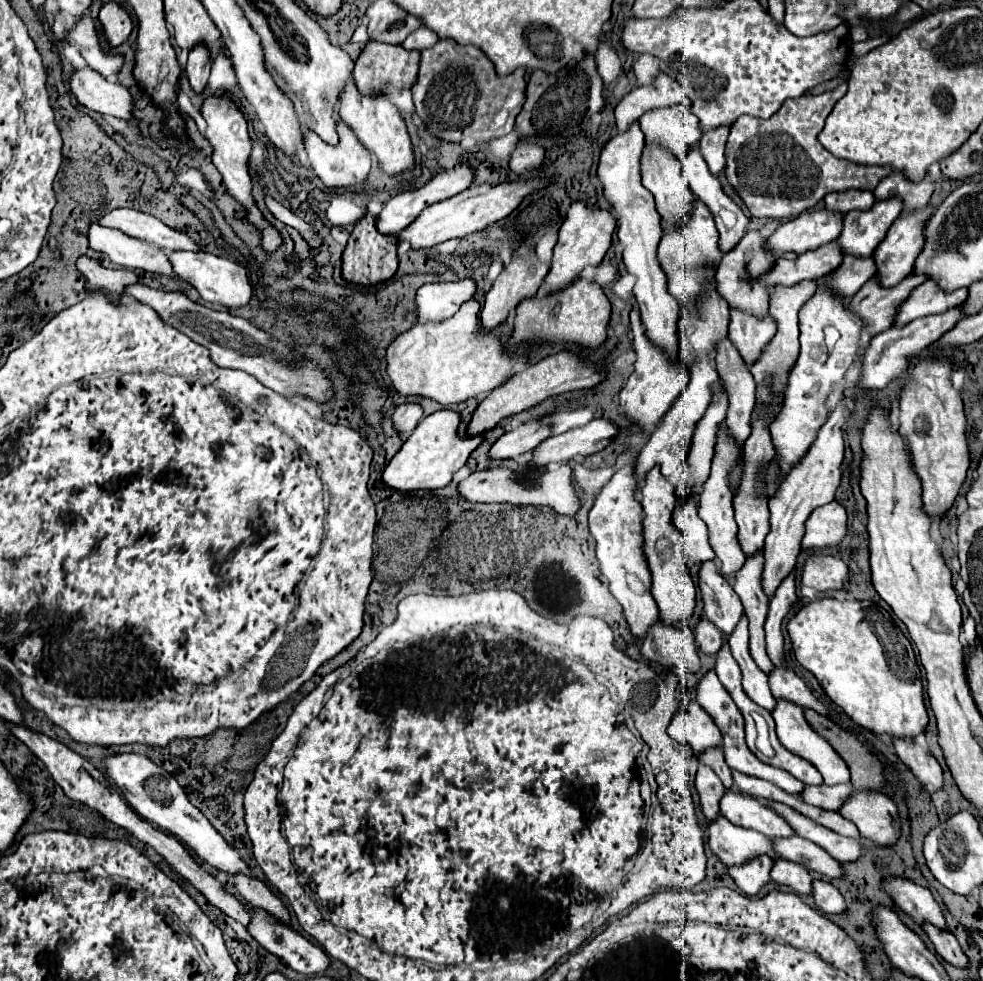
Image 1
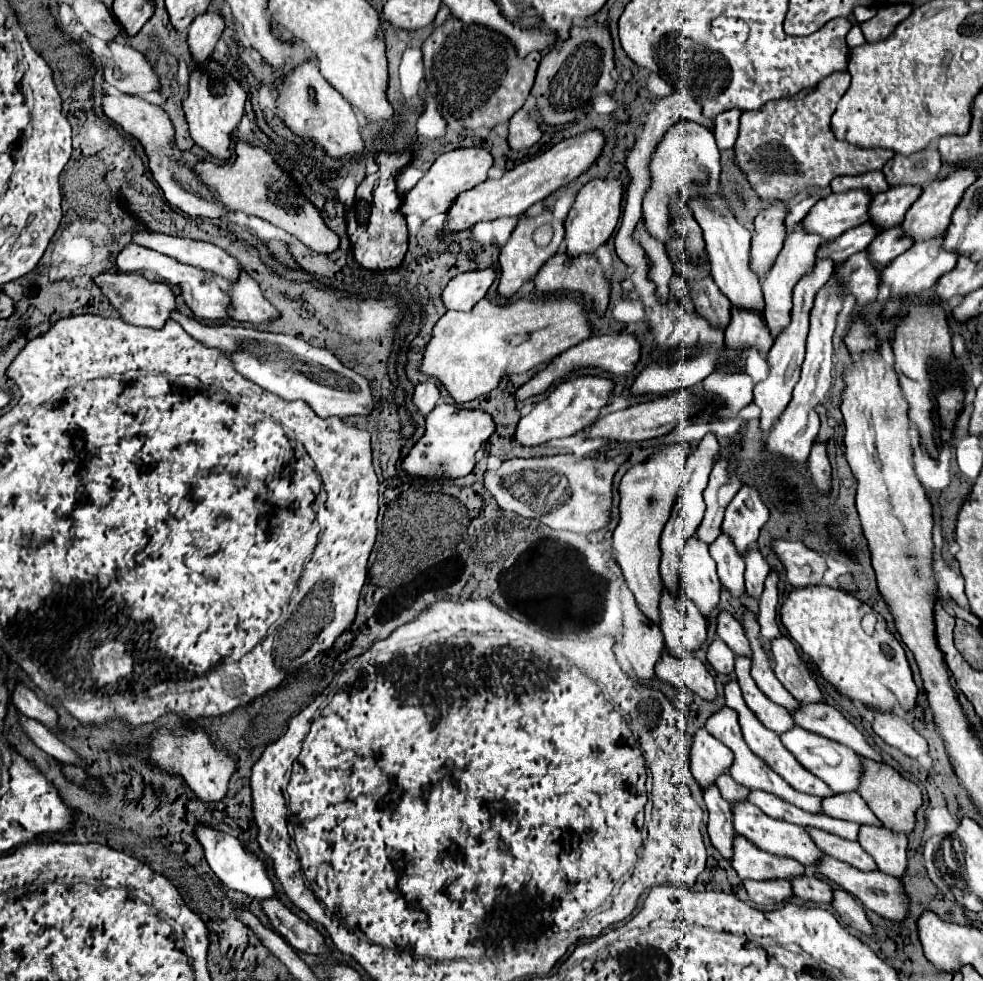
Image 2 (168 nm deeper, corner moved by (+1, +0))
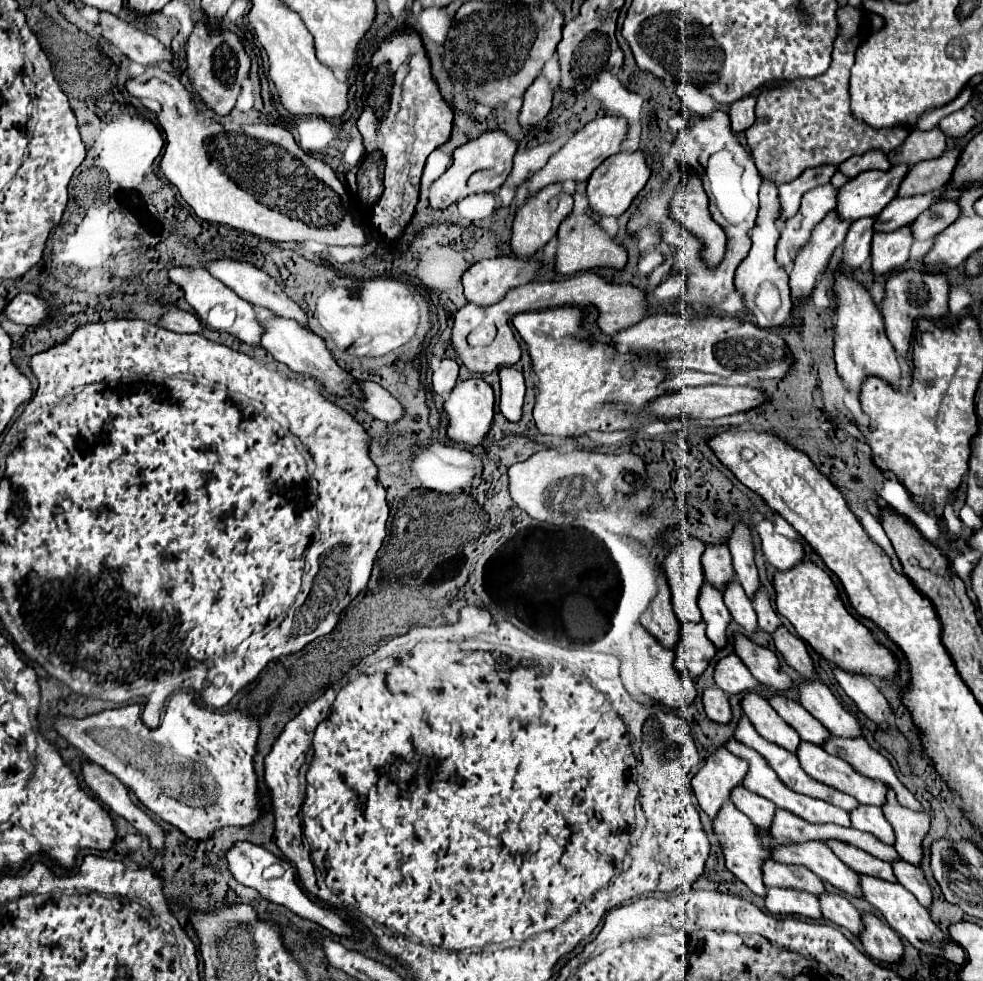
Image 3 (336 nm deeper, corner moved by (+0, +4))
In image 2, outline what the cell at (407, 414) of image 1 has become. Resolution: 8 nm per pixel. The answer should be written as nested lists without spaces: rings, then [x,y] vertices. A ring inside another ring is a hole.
[[[425,381],[425,383],[419,383],[415,387],[415,393],[411,397],[413,405],[417,407],[417,411],[421,415],[427,415],[431,413],[431,409],[437,405],[439,401],[439,389],[437,389],[437,383],[435,381]]]

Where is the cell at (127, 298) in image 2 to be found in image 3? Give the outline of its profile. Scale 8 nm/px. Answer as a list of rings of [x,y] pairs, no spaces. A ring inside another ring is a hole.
[[[166,305],[166,315],[160,319],[158,325],[172,329],[176,333],[200,333],[202,331],[202,325],[200,325],[196,315],[180,311],[172,305]]]

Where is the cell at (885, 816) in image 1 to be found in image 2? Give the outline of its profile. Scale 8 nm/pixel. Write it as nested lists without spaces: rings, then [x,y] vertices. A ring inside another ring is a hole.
[[[861,825],[859,845],[875,859],[879,871],[901,877],[907,867],[907,835],[901,831],[891,831],[885,825]]]

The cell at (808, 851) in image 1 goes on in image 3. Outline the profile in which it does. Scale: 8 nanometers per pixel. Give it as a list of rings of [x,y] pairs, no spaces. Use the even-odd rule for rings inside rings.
[[[860,875],[860,885],[862,885],[862,891],[864,891],[864,899],[874,905],[886,919],[886,923],[900,935],[904,937],[906,941],[910,941],[918,951],[930,955],[930,957],[936,957],[936,959],[944,959],[948,963],[954,963],[954,965],[962,965],[966,955],[964,955],[964,949],[954,943],[950,939],[948,933],[944,933],[932,919],[930,919],[930,913],[918,903],[918,899],[906,891],[904,887],[900,887],[900,883],[890,883],[890,881],[882,881],[882,879],[876,879],[876,877],[868,877],[868,875]]]

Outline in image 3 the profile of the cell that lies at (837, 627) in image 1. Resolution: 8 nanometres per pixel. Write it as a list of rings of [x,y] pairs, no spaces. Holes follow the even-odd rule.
[[[810,559],[800,561],[800,565],[788,571],[776,571],[774,589],[778,613],[794,625],[798,637],[808,641],[818,655],[834,661],[838,667],[850,673],[860,671],[862,675],[876,675],[882,679],[898,675],[898,661],[894,659],[894,655],[886,647],[882,647],[852,613],[848,613],[830,575]]]

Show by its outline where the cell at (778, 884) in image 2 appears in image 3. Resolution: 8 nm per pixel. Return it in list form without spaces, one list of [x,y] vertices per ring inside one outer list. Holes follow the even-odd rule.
[[[768,889],[766,909],[772,915],[802,915],[808,919],[822,919],[818,899],[794,889]]]

